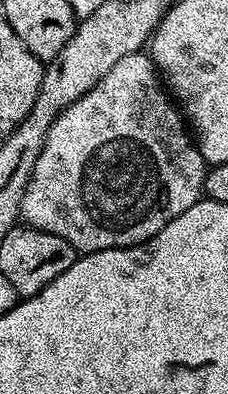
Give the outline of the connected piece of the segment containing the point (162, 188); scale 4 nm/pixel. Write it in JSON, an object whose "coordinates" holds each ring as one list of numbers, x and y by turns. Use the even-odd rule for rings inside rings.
{"coordinates":[[147,52,131,53,126,55,126,59,118,59,118,63,114,63,114,67,110,67,110,71,106,71,106,75,102,75,102,79,93,89,86,91,86,95,82,95,82,99,70,103,70,107,66,107,66,111,62,111,58,115,58,119,54,119,54,123,46,135,42,153,38,155,38,163,34,163,32,174,26,183,26,191,20,200,20,217,25,225,31,225,34,229,41,229,50,235,58,235,62,239,66,239,66,243,74,246,77,254,80,255,107,249,125,249,127,245,140,245,143,241,149,241,154,234,162,231,162,227,166,227,166,223,170,223,170,219,178,219,178,215,182,215,182,211,194,207,194,203,201,200,204,191,205,172,206,163,202,159,200,150,196,148,195,140,186,128,186,121,181,110,177,108,173,98,166,92,156,64,153,63]]}

